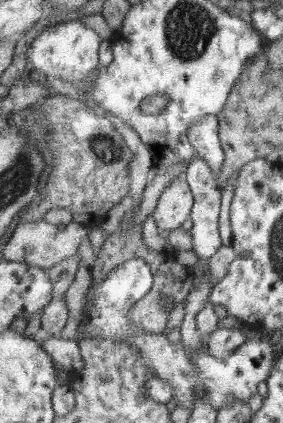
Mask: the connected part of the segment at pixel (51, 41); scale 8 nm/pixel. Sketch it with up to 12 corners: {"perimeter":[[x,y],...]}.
{"perimeter":[[80,20],[52,25],[27,50],[71,83],[100,67],[103,37]]}

